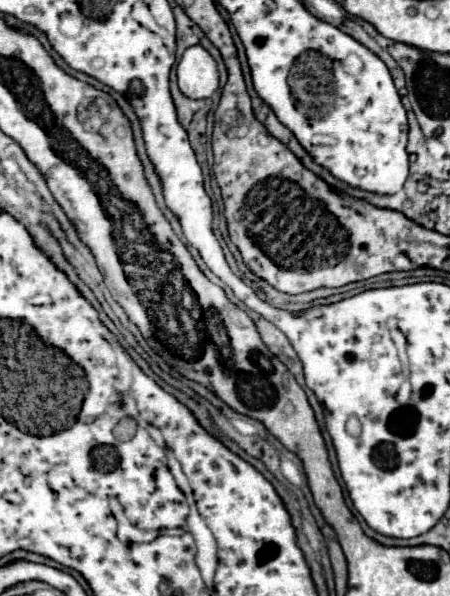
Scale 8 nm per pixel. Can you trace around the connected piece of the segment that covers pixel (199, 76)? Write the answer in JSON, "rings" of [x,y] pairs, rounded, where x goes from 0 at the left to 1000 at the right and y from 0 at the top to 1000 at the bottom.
{"rings":[[[444,74],[413,81],[396,104],[396,144],[418,164],[467,164],[484,148],[484,114],[476,97]]]}

